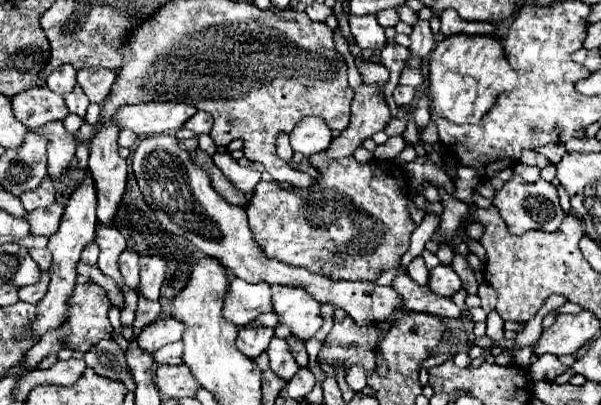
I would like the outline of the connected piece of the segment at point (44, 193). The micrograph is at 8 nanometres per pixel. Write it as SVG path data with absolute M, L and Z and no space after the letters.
M45 177L43 183L37 189L23 193L19 197L19 201L21 201L21 205L23 205L25 211L35 211L35 209L49 207L55 201L55 189L53 189L51 177Z

